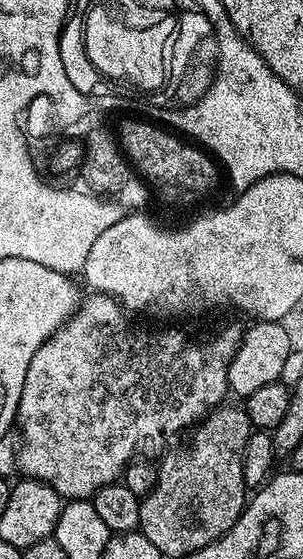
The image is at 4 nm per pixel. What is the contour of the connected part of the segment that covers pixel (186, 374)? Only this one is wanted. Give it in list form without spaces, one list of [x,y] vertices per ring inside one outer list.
[[[86,295],[78,304],[72,318],[66,320],[62,328],[55,330],[55,334],[51,334],[51,338],[47,338],[47,342],[43,342],[39,350],[35,350],[35,358],[31,358],[31,366],[27,366],[27,378],[23,382],[23,394],[19,398],[17,407],[16,423],[19,428],[21,424],[17,466],[22,477],[51,486],[66,501],[88,500],[103,486],[118,483],[126,466],[138,458],[154,458],[153,456],[159,455],[165,448],[165,436],[173,436],[184,428],[192,429],[230,395],[228,366],[241,341],[243,333],[241,328],[225,328],[210,340],[188,340],[177,326],[169,326],[173,328],[165,328],[162,332],[148,332],[145,328],[132,328],[128,319],[130,320],[130,317],[125,309],[109,296]]]

